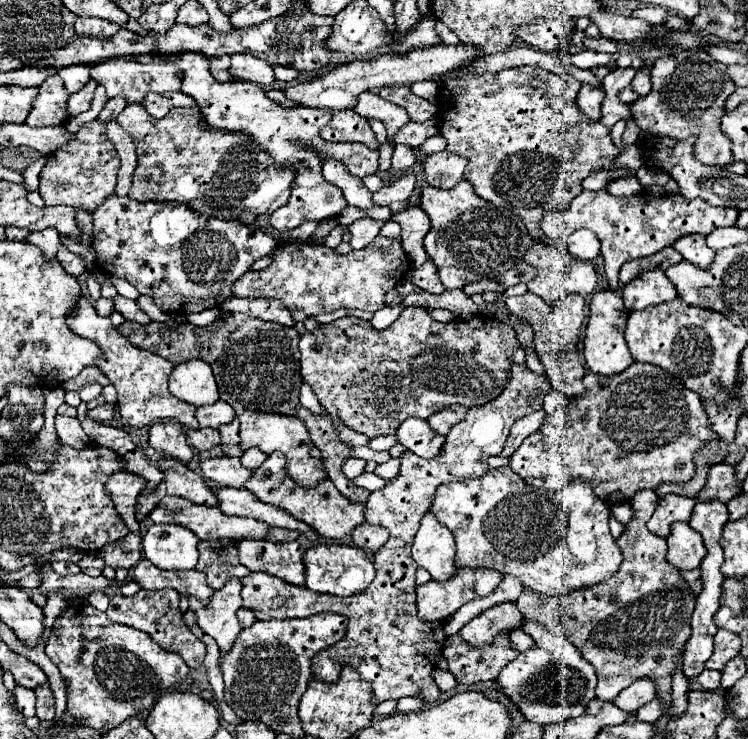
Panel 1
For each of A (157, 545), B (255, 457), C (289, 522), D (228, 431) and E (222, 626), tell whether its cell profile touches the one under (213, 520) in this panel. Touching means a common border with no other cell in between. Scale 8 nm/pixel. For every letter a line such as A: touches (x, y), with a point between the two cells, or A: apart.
A: touches (179, 525)
B: apart
C: touches (244, 516)
D: apart
E: apart

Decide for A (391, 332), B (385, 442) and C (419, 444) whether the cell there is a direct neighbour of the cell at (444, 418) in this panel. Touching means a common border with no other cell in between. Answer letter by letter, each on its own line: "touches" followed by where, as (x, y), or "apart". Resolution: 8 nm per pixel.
A: touches (446, 407)
B: apart
C: touches (433, 428)

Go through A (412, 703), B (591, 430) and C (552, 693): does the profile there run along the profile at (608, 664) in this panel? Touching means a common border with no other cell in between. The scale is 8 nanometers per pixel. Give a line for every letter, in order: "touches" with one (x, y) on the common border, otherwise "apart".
A: apart
B: touches (639, 490)
C: touches (573, 645)

